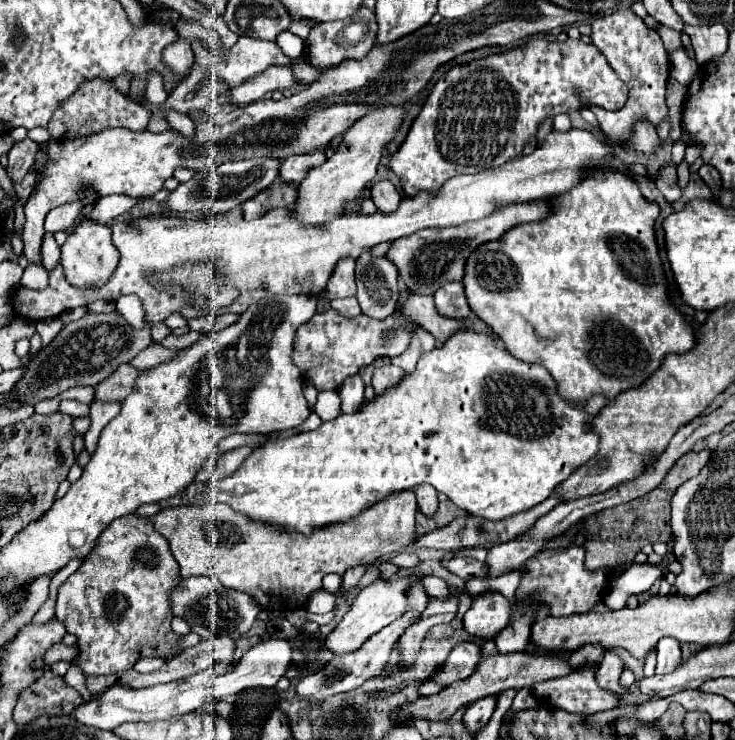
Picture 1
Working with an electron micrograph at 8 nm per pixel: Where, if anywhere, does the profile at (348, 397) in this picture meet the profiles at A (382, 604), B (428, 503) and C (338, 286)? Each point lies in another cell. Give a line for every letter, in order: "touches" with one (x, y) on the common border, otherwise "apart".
A: apart
B: apart
C: apart

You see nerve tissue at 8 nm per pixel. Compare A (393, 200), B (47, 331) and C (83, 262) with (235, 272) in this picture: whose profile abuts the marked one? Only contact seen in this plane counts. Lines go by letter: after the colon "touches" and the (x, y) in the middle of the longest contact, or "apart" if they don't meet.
A: touches (393, 211)
B: touches (47, 318)
C: touches (108, 278)

